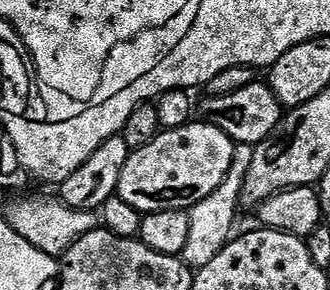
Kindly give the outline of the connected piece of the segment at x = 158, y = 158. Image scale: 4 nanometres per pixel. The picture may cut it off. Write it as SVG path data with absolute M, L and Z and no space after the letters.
M201 119L191 120L184 127L161 130L146 146L131 152L120 175L117 196L144 215L173 209L189 211L224 183L235 148L235 141L220 127Z

